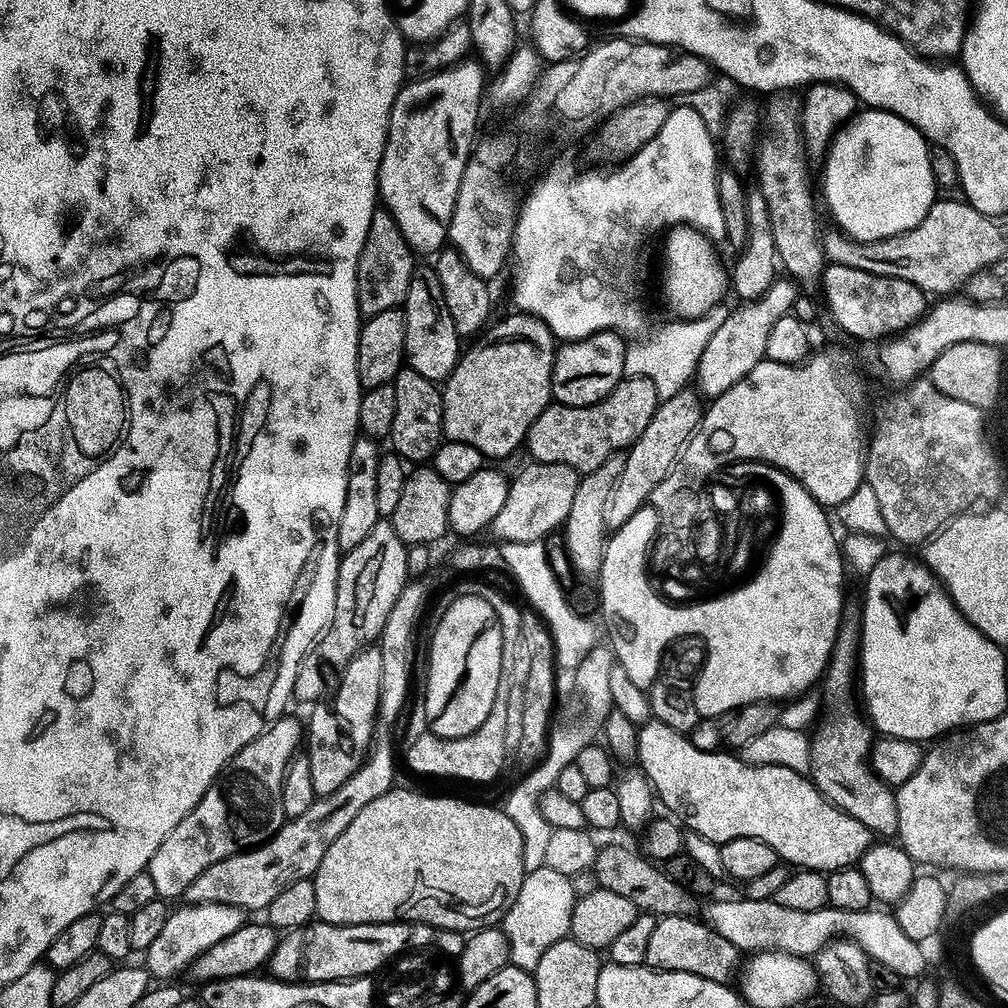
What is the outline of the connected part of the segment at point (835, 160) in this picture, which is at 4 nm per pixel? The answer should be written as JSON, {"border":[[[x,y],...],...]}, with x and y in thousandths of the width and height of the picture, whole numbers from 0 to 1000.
{"border":[[[853,109],[849,114],[830,131],[821,145],[821,150],[816,156],[817,162],[817,198],[821,201],[821,210],[829,217],[828,225],[834,230],[840,230],[847,238],[863,240],[864,238],[874,238],[877,234],[886,234],[892,230],[903,228],[919,216],[923,204],[928,202],[931,197],[931,186],[928,181],[927,173],[924,172],[924,153],[922,151],[922,140],[909,126],[895,117],[891,117],[886,111],[875,111],[872,109]]]}

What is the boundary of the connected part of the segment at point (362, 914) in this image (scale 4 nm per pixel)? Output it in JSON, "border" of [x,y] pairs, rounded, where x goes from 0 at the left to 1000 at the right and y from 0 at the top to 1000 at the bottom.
{"border":[[[390,780],[383,786],[378,786],[371,796],[363,796],[355,808],[351,808],[351,815],[327,835],[327,843],[323,843],[323,851],[315,859],[313,869],[309,870],[313,892],[313,909],[323,917],[383,917],[394,915],[425,917],[428,920],[441,921],[459,927],[467,927],[474,921],[486,921],[493,916],[494,911],[514,891],[514,883],[518,883],[521,865],[519,863],[519,827],[511,817],[510,813],[503,810],[501,803],[487,802],[484,798],[471,798],[468,794],[455,794],[452,790],[428,790],[425,786],[412,786],[409,782]]]}

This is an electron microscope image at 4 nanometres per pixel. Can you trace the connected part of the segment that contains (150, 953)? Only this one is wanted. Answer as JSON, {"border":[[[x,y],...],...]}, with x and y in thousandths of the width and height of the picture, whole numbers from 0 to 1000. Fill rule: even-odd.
{"border":[[[184,896],[183,901],[168,904],[165,919],[157,926],[157,931],[149,935],[145,945],[145,960],[156,973],[167,974],[179,963],[186,961],[199,948],[212,935],[220,935],[232,923],[236,923],[244,916],[244,909],[239,902],[223,897],[188,897]]]}

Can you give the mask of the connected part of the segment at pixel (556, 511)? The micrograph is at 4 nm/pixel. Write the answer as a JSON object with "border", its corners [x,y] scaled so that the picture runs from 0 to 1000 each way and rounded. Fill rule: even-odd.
{"border":[[[558,460],[524,461],[511,473],[507,473],[502,502],[490,514],[486,528],[493,532],[491,535],[505,536],[508,540],[528,540],[548,527],[555,525],[565,510],[565,501],[569,498],[569,486],[573,486],[576,469],[570,468],[565,462]]]}

